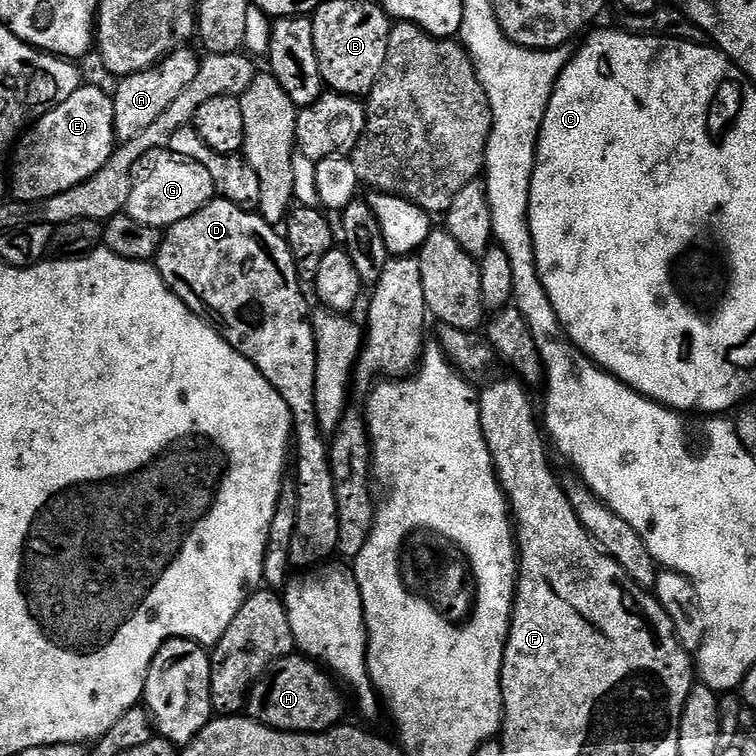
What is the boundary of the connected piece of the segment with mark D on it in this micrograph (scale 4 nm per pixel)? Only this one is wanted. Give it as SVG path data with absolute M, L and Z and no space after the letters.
M214 198L202 210L182 218L164 232L160 253L154 267L166 286L200 319L208 321L236 352L241 352L282 394L292 412L294 424L294 485L298 496L297 526L290 546L291 567L311 570L331 561L338 552L338 498L334 490L334 474L330 444L322 431L316 407L318 383L318 332L308 321L308 304L304 301L302 281L287 239L255 211L239 208L223 198Z

